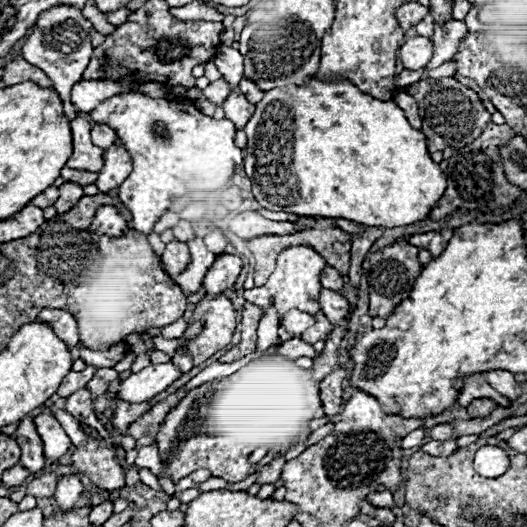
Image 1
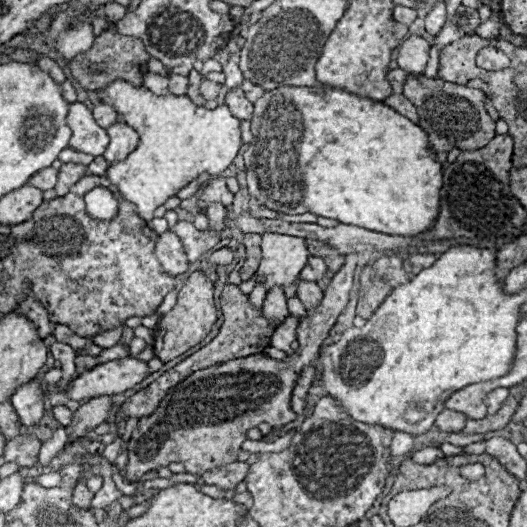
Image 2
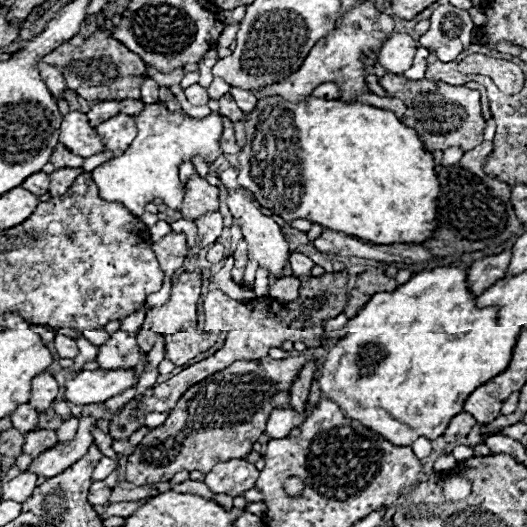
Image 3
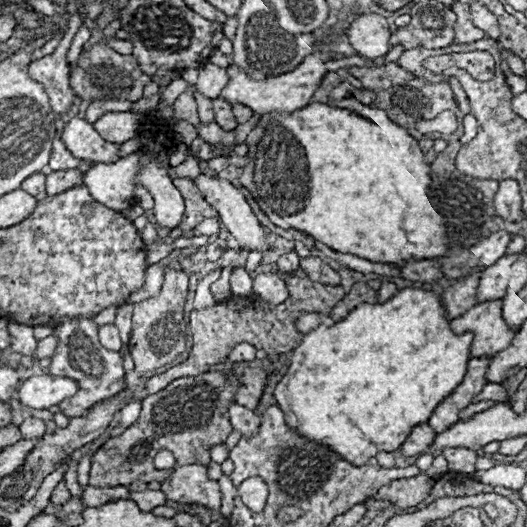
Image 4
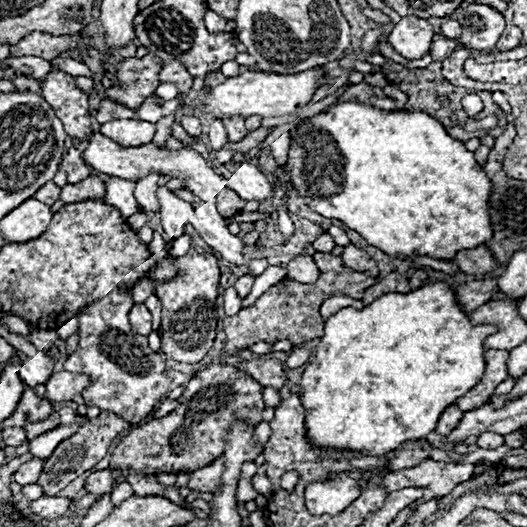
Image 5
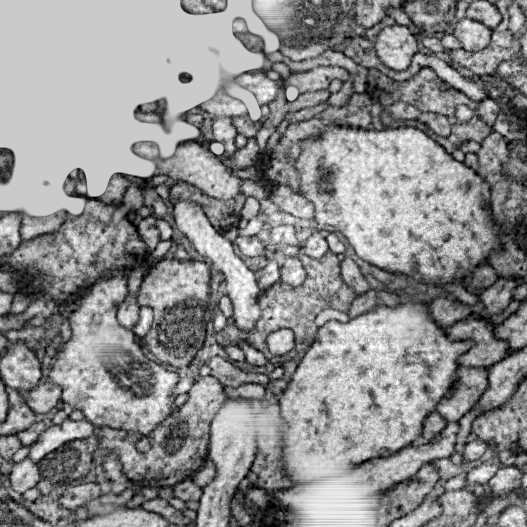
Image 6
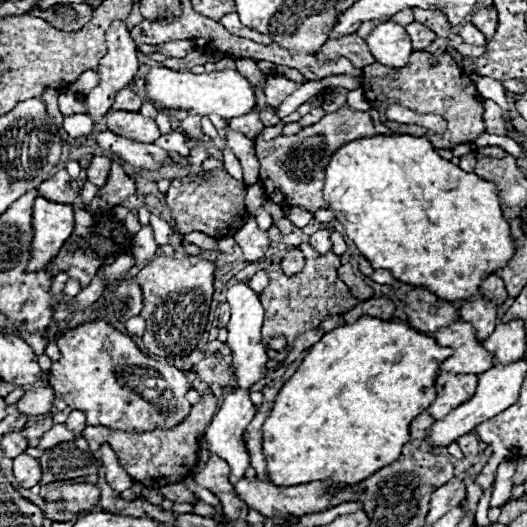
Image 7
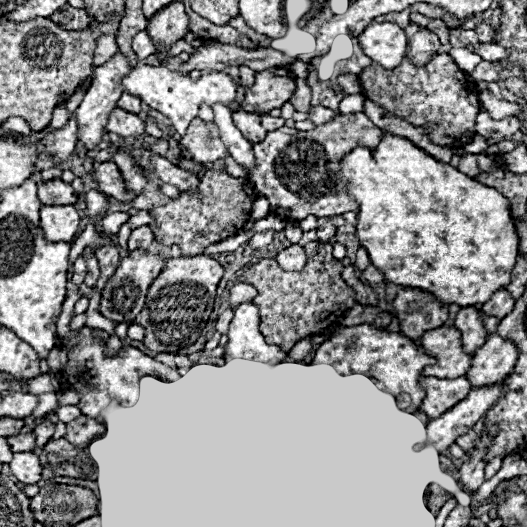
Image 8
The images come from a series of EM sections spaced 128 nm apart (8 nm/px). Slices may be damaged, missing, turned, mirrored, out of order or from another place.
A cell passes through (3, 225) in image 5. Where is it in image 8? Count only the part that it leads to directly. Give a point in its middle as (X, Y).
(60, 224)

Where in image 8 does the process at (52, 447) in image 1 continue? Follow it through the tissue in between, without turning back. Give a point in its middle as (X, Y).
(3, 350)

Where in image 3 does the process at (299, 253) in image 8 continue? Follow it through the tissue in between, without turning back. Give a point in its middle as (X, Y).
(287, 289)

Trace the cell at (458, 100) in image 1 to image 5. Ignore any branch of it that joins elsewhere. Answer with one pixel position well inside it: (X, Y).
(429, 91)

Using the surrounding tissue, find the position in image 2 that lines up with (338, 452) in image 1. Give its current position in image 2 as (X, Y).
(315, 450)

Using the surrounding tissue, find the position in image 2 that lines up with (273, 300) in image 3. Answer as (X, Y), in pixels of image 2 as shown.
(285, 299)

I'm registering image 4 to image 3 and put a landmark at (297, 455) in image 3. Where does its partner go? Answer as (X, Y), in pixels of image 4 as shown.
(259, 461)

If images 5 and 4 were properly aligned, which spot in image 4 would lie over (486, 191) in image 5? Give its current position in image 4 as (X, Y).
(438, 190)

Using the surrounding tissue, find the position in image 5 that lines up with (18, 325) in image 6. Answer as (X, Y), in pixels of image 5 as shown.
(8, 334)

